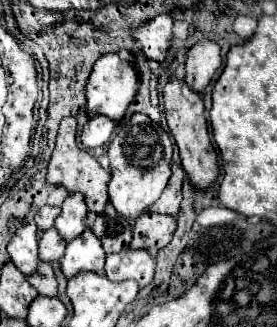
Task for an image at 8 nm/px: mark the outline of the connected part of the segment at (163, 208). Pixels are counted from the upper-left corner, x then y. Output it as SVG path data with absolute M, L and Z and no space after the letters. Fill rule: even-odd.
M173 164L171 168L171 178L169 178L169 184L161 196L161 200L157 200L157 204L153 204L153 208L149 208L151 212L157 212L157 214L169 214L169 216L177 216L179 212L179 206L181 206L181 186L183 186L183 180L185 180L185 170L179 166L179 164Z

